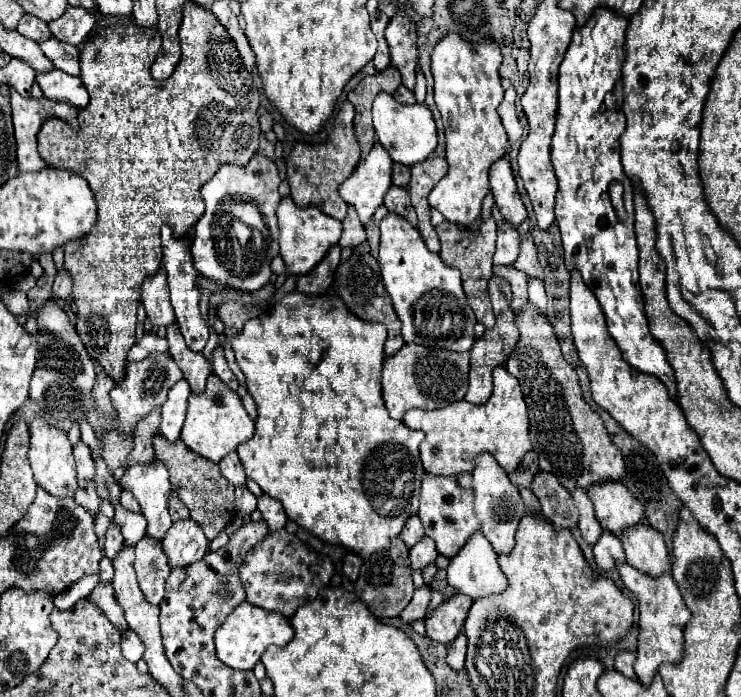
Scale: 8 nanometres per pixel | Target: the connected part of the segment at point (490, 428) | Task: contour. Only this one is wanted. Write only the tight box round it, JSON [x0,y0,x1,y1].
[404,366,532,476]

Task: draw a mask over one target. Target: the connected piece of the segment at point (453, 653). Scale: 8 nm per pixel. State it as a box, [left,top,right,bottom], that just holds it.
[446,632,466,670]

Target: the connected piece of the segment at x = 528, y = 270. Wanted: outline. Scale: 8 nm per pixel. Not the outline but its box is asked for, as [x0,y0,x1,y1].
[514,236,544,280]

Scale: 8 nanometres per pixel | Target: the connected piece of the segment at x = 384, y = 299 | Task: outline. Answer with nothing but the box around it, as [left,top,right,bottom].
[336,254,404,356]

